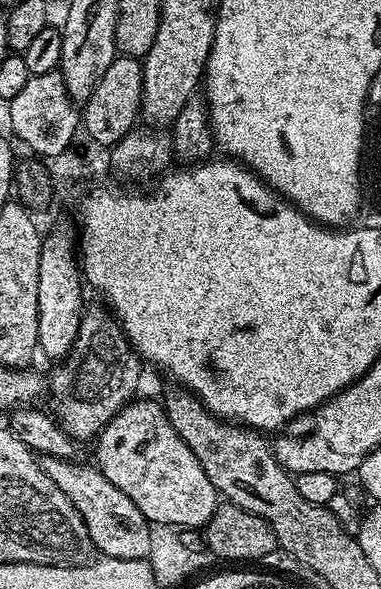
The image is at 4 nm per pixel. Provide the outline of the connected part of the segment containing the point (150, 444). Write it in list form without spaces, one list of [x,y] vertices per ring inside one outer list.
[[[138,397],[127,403],[98,432],[96,442],[93,444],[94,455],[98,458],[96,467],[112,485],[132,501],[132,505],[140,509],[140,513],[151,525],[163,523],[179,528],[205,528],[220,505],[218,490],[214,488],[212,481],[208,481],[208,473],[200,469],[200,461],[196,461],[196,453],[192,453],[192,449],[184,445],[180,433],[176,433],[176,429],[170,424],[165,406],[161,402],[153,403],[150,399],[142,398]]]

